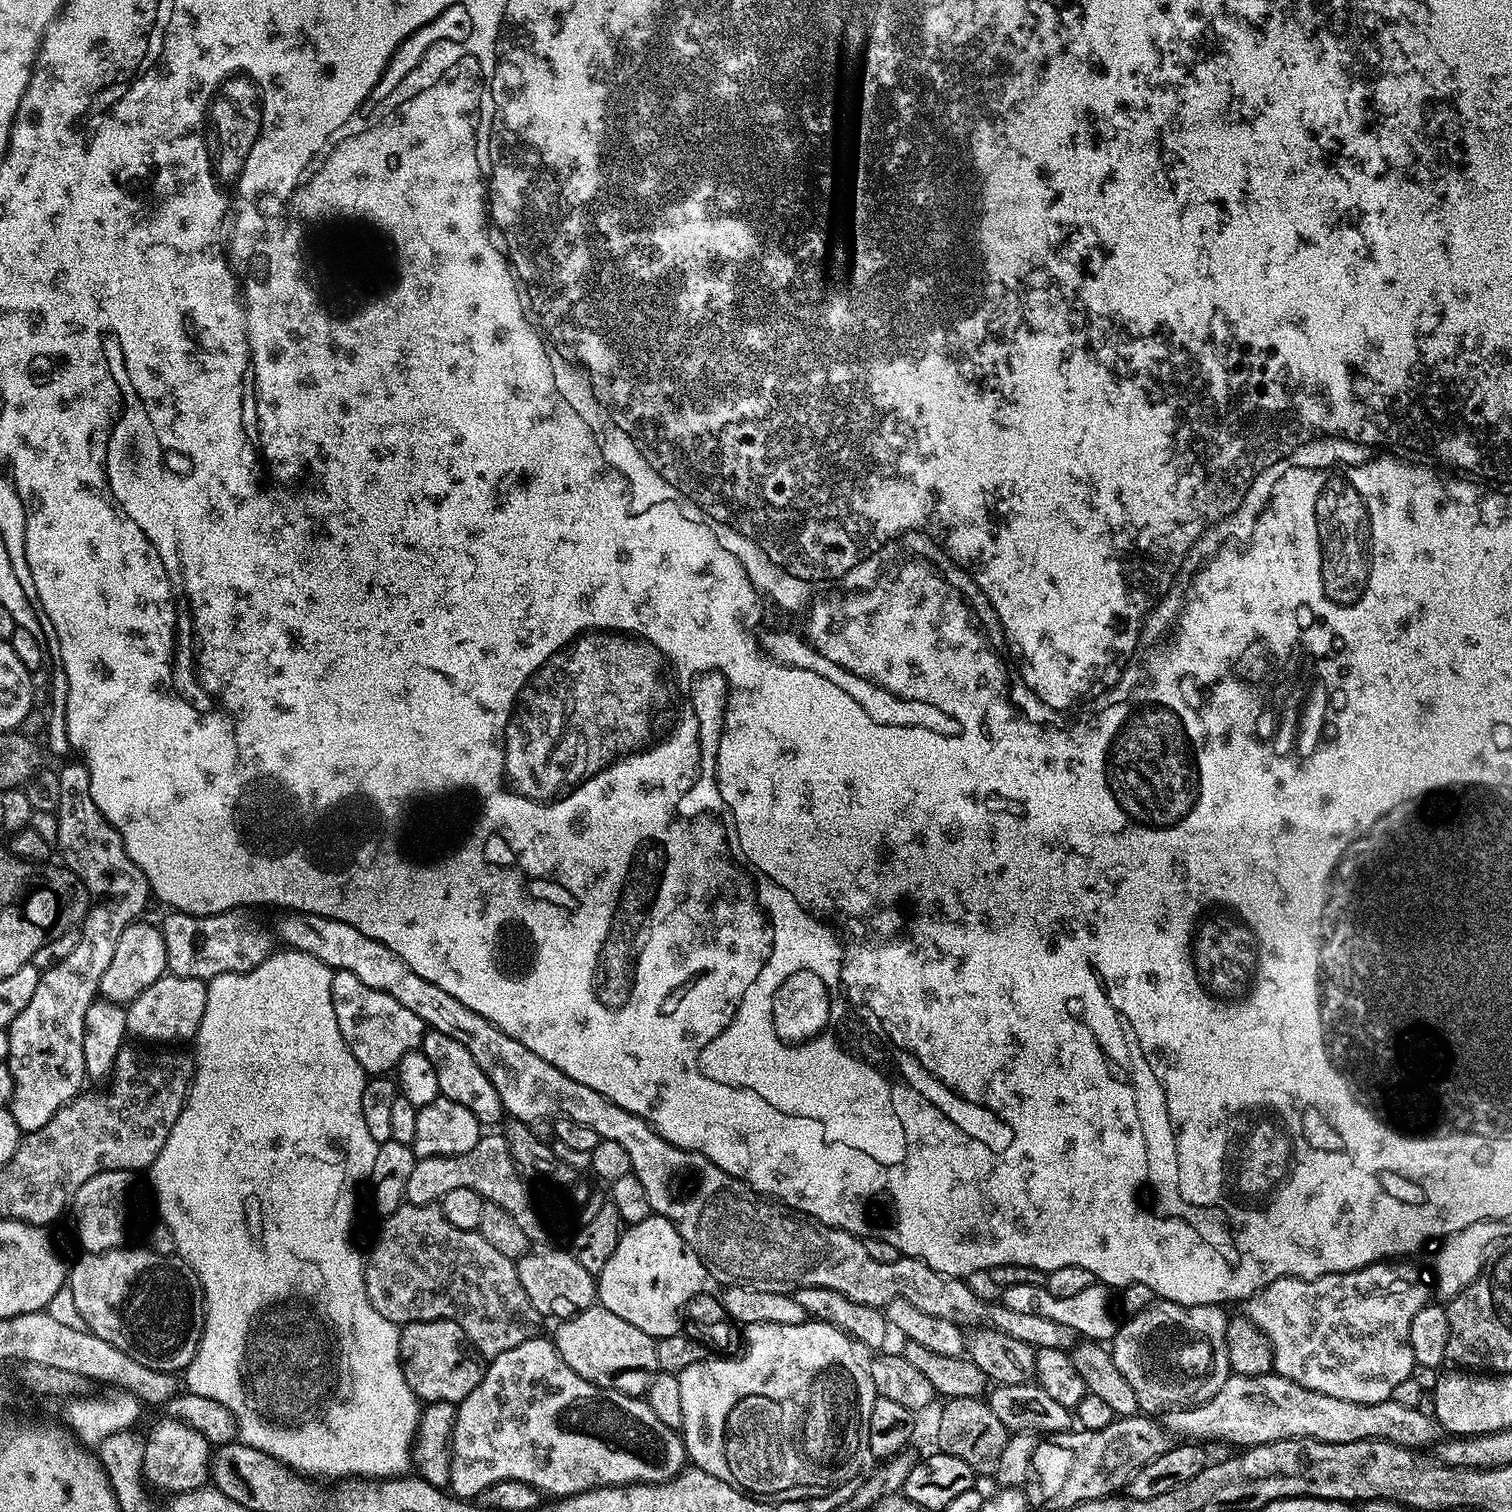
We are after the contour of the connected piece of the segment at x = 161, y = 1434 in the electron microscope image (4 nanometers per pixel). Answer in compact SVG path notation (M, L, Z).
M163 1418L148 1432L148 1438L143 1441L144 1457L141 1459L142 1476L160 1492L175 1494L189 1492L195 1488L205 1487L209 1479L207 1461L210 1455L210 1445L205 1436L180 1420Z

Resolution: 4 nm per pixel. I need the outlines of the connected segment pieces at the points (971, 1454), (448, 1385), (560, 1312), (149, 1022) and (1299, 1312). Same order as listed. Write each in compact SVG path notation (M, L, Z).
M980 1398L945 1399L944 1409L936 1420L936 1445L941 1452L950 1454L954 1458L962 1458L966 1466L970 1466L977 1474L995 1473L998 1460L1002 1458L1002 1450L1006 1450L1006 1442L1010 1435L1002 1421L990 1410L990 1406Z
M453 1320L403 1325L400 1328L400 1365L404 1367L404 1377L410 1390L414 1390L417 1400L429 1404L450 1402L459 1405L466 1394L478 1386L485 1369L481 1357L469 1342L468 1335Z
M548 1248L545 1252L530 1250L521 1260L516 1261L516 1269L526 1294L530 1294L530 1302L534 1302L534 1310L538 1310L541 1317L553 1316L556 1322L568 1320L597 1303L597 1277L587 1272L571 1251L564 1249L563 1252L560 1248Z
M171 974L159 976L127 1005L128 1032L140 1042L188 1040L195 1032L197 1035L201 1031L207 993L207 983L199 978L182 978Z
M1377 1262L1367 1268L1357 1268L1355 1272L1335 1272L1319 1276L1313 1280L1302 1280L1298 1276L1283 1276L1270 1282L1261 1292L1256 1292L1246 1301L1246 1315L1268 1335L1272 1342L1272 1353L1275 1356L1274 1372L1277 1376L1285 1376L1315 1392L1326 1394L1330 1398L1342 1398L1346 1402L1362 1402L1377 1404L1383 1400L1392 1399L1394 1386L1398 1382L1406 1382L1412 1375L1412 1367L1417 1364L1414 1350L1410 1350L1410 1322L1414 1322L1414 1314L1429 1303L1428 1284L1420 1277L1416 1268L1411 1268L1408 1262Z

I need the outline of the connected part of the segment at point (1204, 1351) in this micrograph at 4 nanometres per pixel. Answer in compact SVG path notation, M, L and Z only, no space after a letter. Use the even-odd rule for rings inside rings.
M1153 1299L1150 1306L1141 1312L1129 1315L1128 1321L1117 1327L1116 1335L1110 1341L1110 1351L1114 1358L1114 1366L1130 1382L1134 1396L1138 1398L1140 1412L1144 1414L1160 1414L1165 1410L1179 1410L1189 1406L1203 1404L1229 1378L1228 1347L1226 1346L1226 1330L1230 1319L1229 1313L1218 1304L1199 1304L1186 1307L1169 1300Z

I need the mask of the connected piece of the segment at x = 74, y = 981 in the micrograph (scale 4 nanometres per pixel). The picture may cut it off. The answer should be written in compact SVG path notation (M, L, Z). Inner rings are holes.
M75 762L76 764L59 765L58 768L58 783L59 783L59 801L58 810L54 814L56 820L56 840L54 836L54 844L58 849L58 856L64 859L63 863L74 874L78 874L78 878L82 878L82 882L86 886L89 897L94 903L88 909L88 915L84 917L83 924L79 925L80 937L78 938L78 946L74 946L73 952L66 954L66 958L62 958L62 962L58 962L54 966L43 969L40 974L40 981L38 987L34 990L34 994L30 997L30 1002L26 1005L26 1010L22 1010L22 1014L18 1014L18 1018L14 1018L14 1022L6 1030L10 1038L10 1054L6 1061L10 1074L14 1078L14 1094L10 1101L10 1111L14 1122L19 1126L21 1133L27 1134L34 1130L42 1130L42 1126L46 1126L46 1122L50 1122L58 1110L62 1110L64 1106L70 1103L71 1100L76 1099L81 1095L84 1082L86 1083L86 1075L84 1067L86 1061L83 1057L82 1040L83 1040L83 1023L86 1017L86 1010L88 1010L93 1001L97 999L98 991L100 988L100 979L106 970L106 966L110 966L110 958L114 958L114 946L118 946L118 938L122 938L122 930L126 930L128 924L135 924L141 919L140 916L144 912L144 907L147 906L148 900L150 901L150 889L148 880L142 874L142 870L138 870L138 866L130 858L130 854L126 854L126 846L122 842L122 838L118 834L118 830L114 830L114 826L102 814L102 810L98 810L98 806L94 806L94 798L90 798L90 774L88 773L88 766L83 762Z

